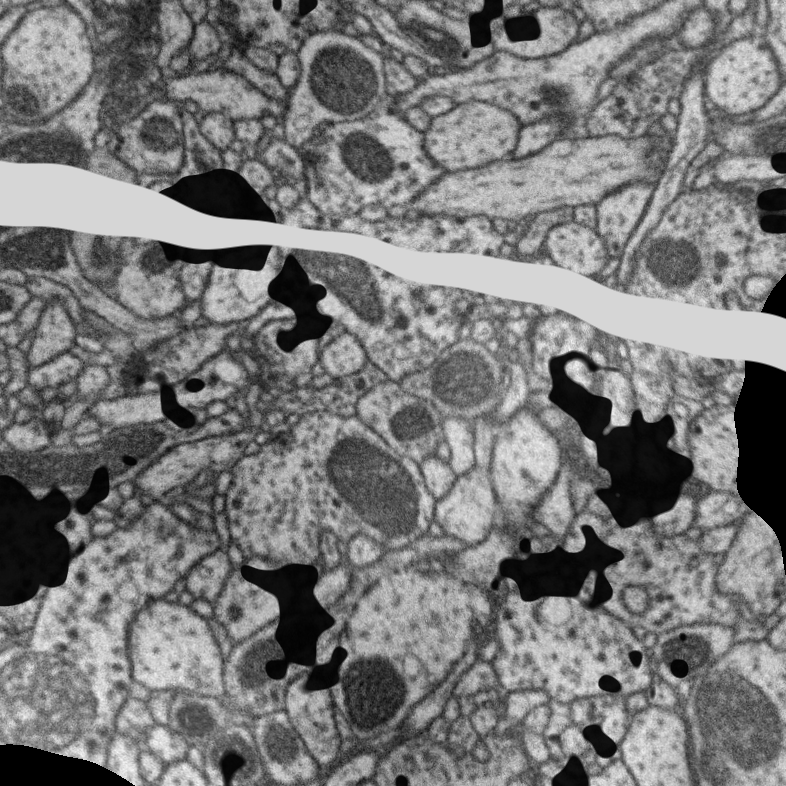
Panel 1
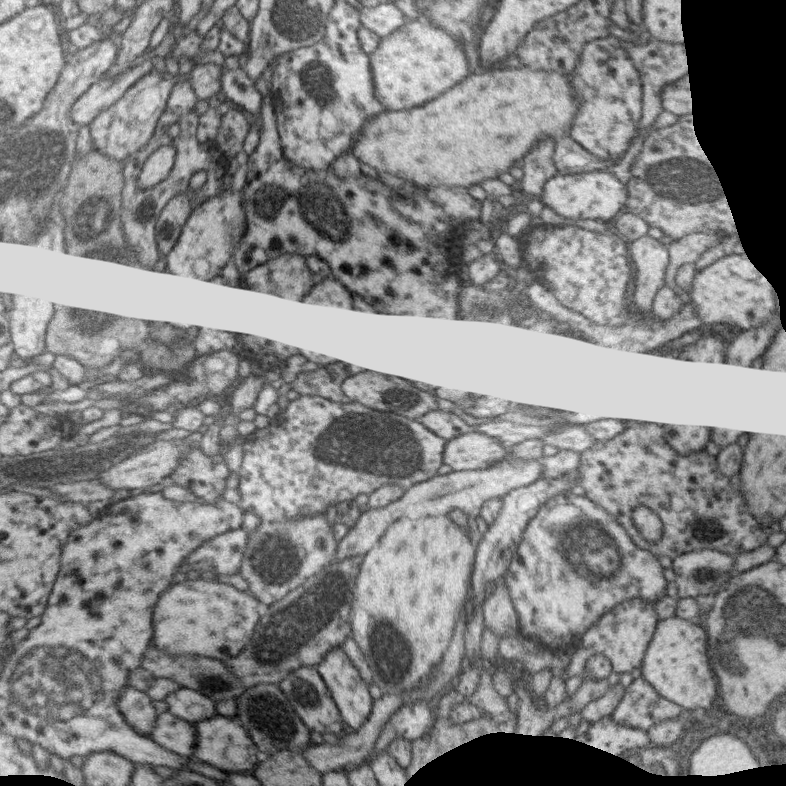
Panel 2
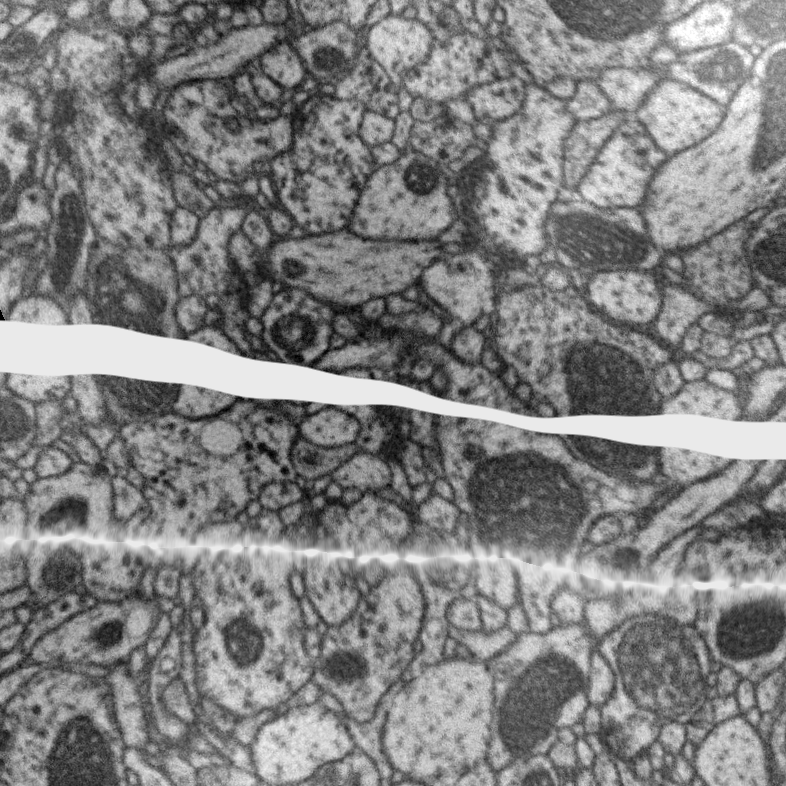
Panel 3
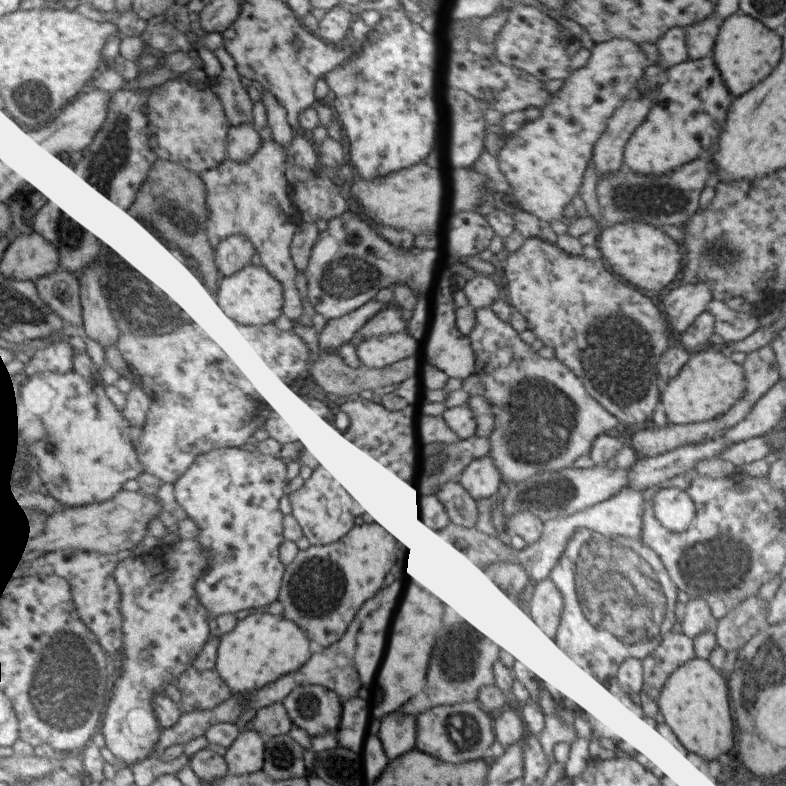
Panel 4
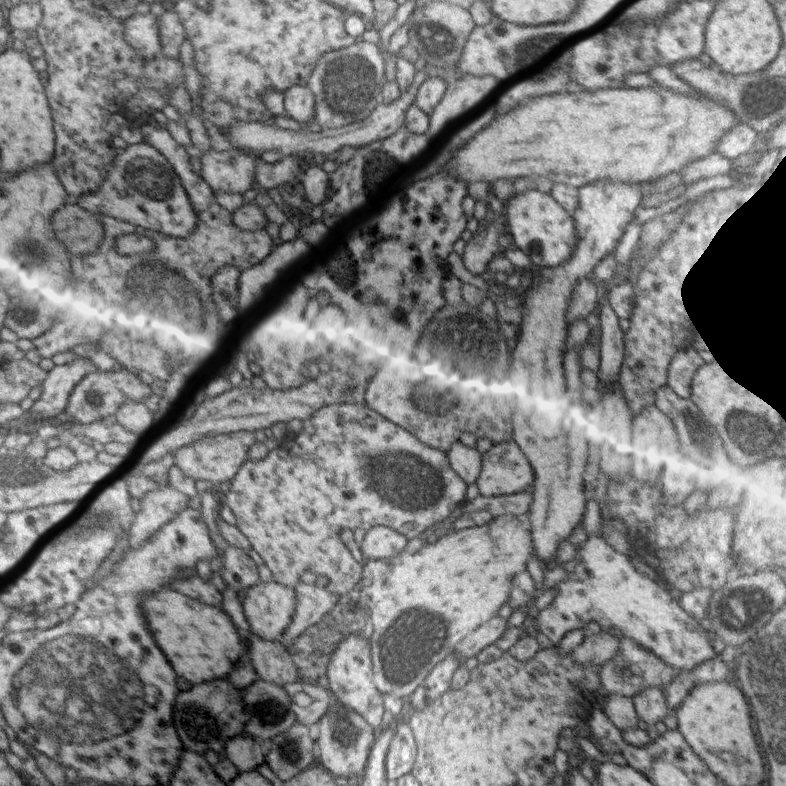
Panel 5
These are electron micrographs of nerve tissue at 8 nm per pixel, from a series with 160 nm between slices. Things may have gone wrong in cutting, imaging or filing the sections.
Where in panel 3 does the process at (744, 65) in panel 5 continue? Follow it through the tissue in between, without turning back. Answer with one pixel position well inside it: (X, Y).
(679, 117)

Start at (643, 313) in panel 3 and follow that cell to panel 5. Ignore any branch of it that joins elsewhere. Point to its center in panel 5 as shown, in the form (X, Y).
(537, 226)

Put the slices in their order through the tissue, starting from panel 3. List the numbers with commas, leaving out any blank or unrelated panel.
3, 4, 2, 1, 5

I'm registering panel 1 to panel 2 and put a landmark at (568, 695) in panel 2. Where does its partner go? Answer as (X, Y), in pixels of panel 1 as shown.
(544, 750)

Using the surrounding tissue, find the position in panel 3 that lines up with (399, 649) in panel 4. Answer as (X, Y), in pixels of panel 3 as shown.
(472, 721)

